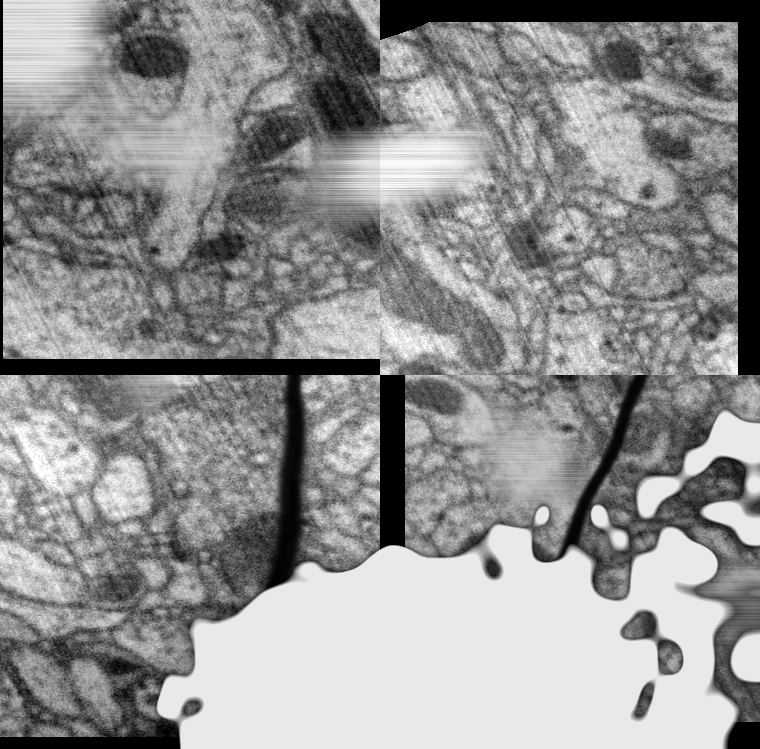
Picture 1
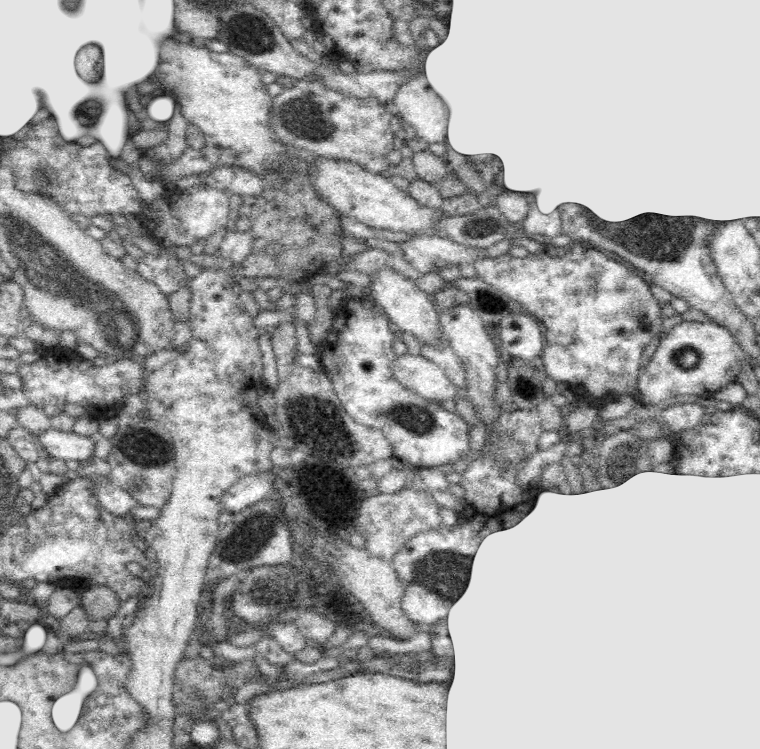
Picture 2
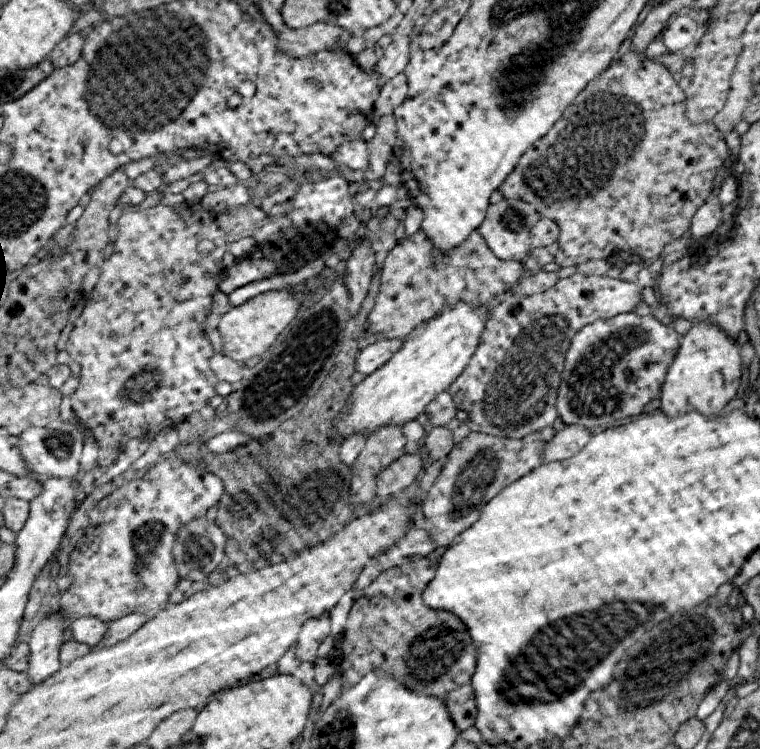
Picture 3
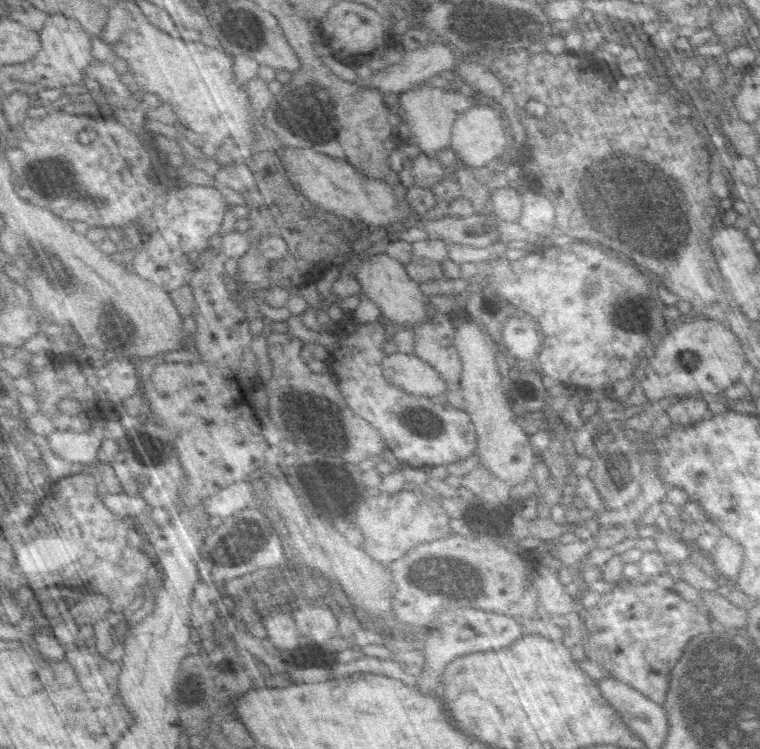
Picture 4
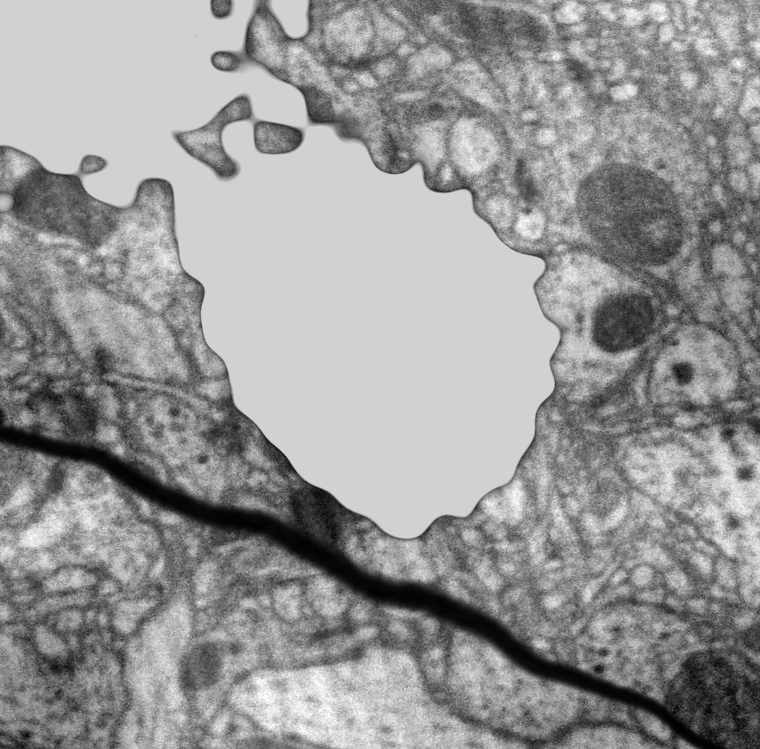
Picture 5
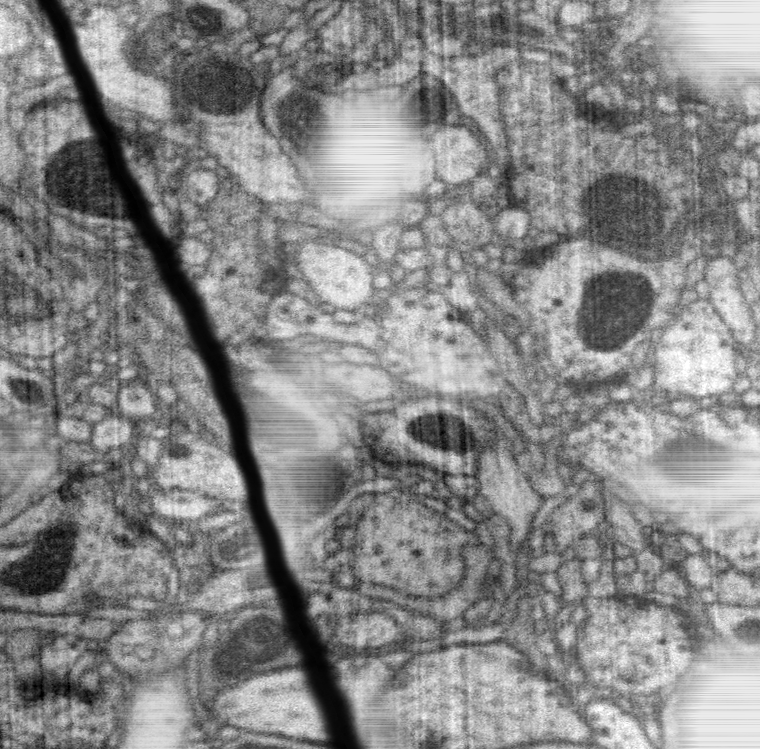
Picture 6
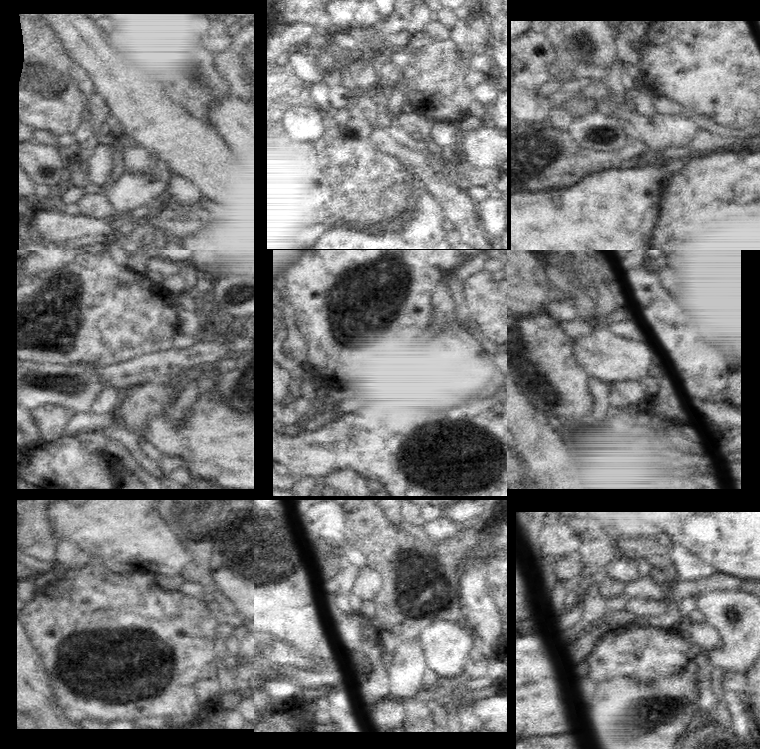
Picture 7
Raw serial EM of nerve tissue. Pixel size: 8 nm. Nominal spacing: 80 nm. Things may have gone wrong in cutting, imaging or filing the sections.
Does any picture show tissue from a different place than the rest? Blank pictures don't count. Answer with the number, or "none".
3

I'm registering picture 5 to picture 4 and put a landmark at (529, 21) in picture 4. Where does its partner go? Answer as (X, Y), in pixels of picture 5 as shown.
(527, 25)

